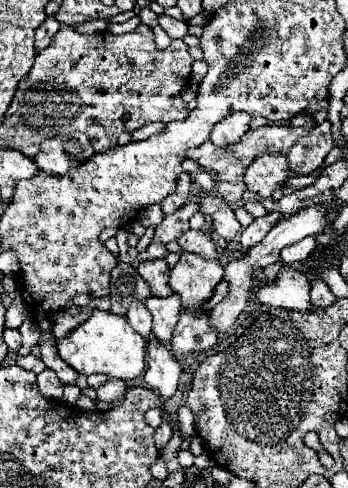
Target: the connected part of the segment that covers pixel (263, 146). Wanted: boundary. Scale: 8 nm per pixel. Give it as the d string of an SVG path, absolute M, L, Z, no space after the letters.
M306 124L304 128L294 128L294 126L262 126L258 130L248 130L240 142L230 144L228 148L220 148L220 146L212 144L210 140L206 140L204 144L200 144L196 148L188 148L186 156L192 158L194 162L198 162L208 172L216 174L216 194L220 198L224 198L226 202L236 202L246 192L246 184L244 184L242 178L244 178L244 172L246 172L248 164L252 164L252 160L256 156L260 156L262 152L286 152L286 146L294 146L298 142L298 138L306 136L310 130L312 130L310 124Z

